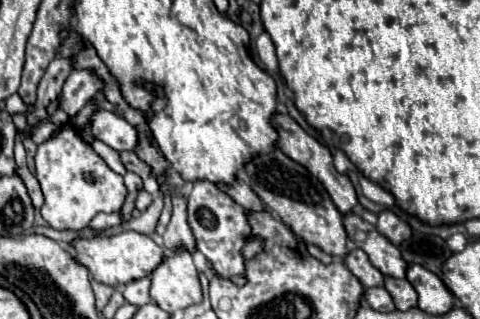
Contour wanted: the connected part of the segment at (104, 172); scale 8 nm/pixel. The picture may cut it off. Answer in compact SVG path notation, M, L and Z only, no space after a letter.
M69 124L61 126L47 142L39 144L35 154L35 168L45 196L41 216L49 226L57 230L83 230L85 226L89 226L95 214L119 212L125 202L127 188L123 184L123 178L113 172Z

